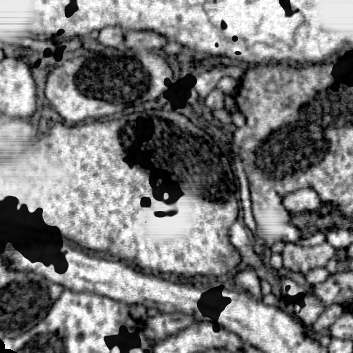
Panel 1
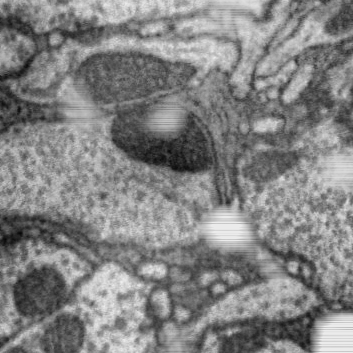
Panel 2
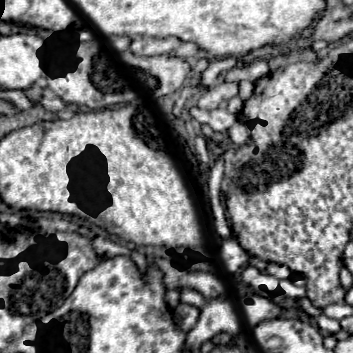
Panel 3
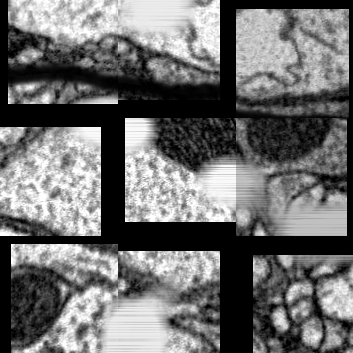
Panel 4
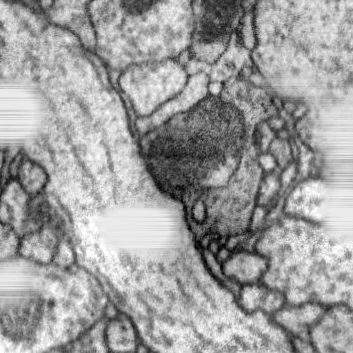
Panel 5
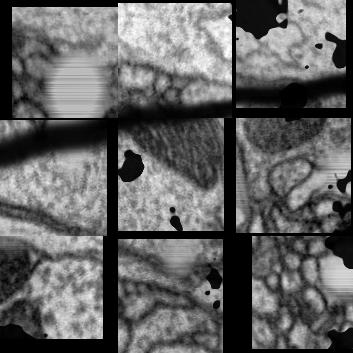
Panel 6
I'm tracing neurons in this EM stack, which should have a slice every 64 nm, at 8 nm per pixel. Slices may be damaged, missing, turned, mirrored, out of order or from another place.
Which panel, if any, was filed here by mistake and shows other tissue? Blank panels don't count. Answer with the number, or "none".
5

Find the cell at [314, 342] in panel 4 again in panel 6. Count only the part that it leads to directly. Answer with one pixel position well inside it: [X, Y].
[313, 299]

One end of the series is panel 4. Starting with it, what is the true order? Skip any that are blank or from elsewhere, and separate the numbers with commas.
4, 6, 1, 3, 2

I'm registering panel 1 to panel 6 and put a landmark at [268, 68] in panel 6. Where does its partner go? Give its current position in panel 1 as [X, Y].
[271, 56]

